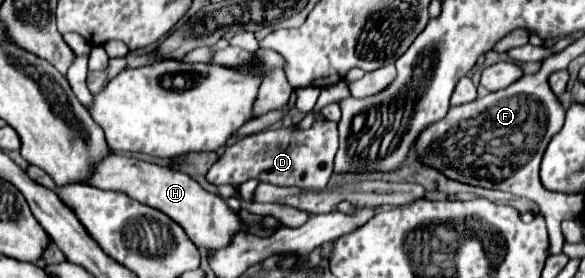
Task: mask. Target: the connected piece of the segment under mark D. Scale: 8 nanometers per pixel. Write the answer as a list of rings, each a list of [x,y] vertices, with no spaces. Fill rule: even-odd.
[[[319,119],[311,129],[301,131],[293,127],[267,129],[257,135],[237,139],[225,149],[217,163],[207,171],[205,179],[211,185],[241,185],[247,179],[259,179],[273,185],[297,185],[305,189],[323,189],[333,173],[333,159],[337,153],[337,123]]]

